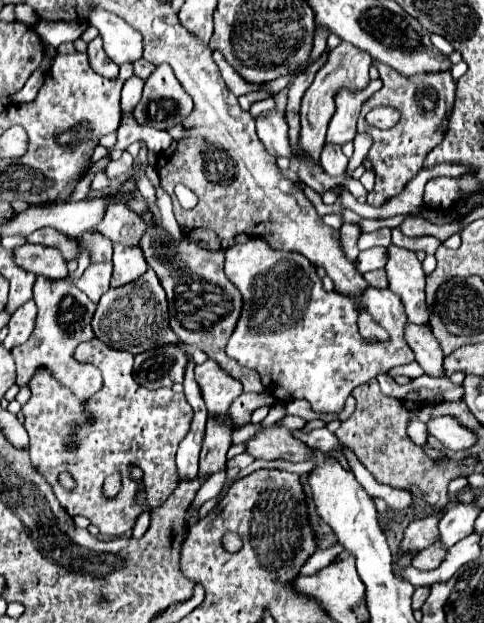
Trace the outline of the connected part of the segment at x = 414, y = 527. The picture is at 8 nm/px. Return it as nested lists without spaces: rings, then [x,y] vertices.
[[[427,516],[421,520],[413,520],[407,530],[405,536],[401,540],[401,552],[409,552],[409,550],[425,550],[435,542],[435,522],[439,520],[439,516]]]

